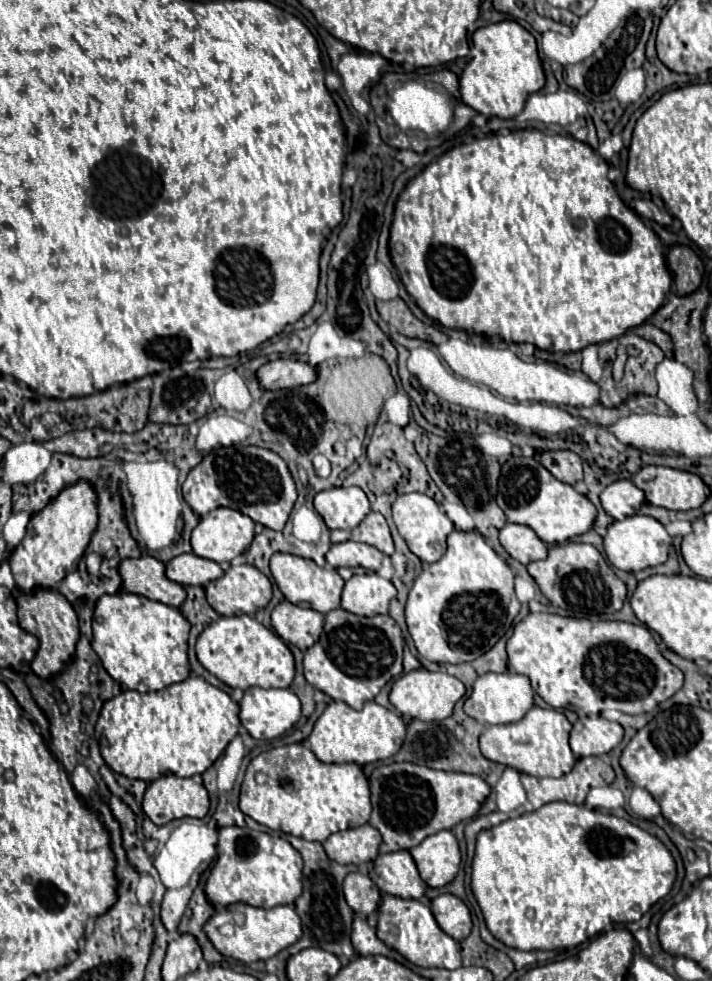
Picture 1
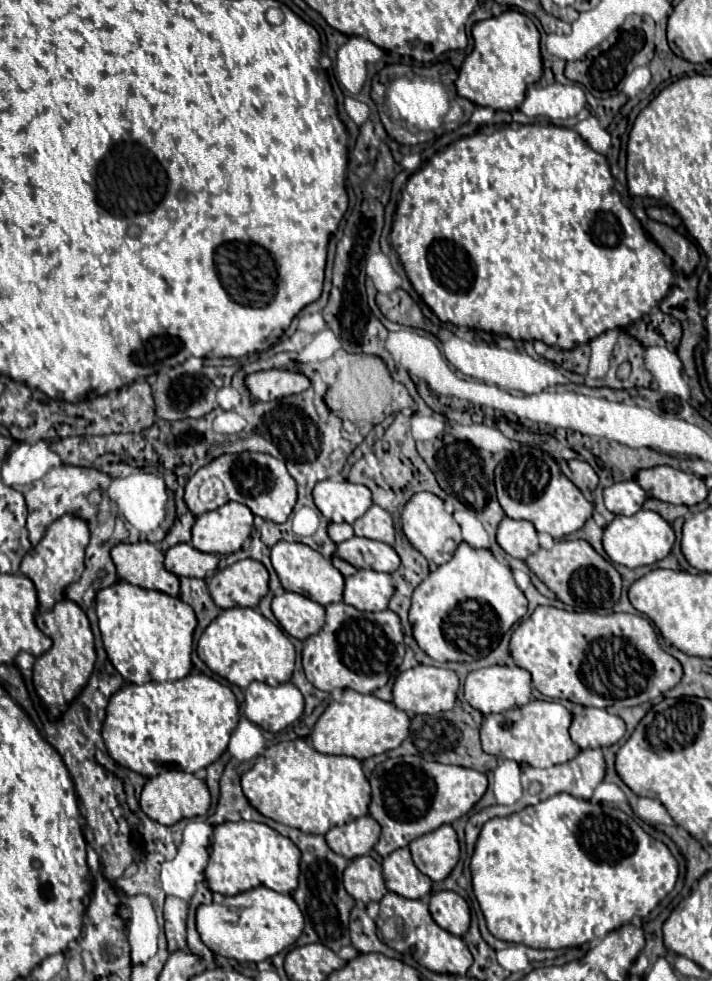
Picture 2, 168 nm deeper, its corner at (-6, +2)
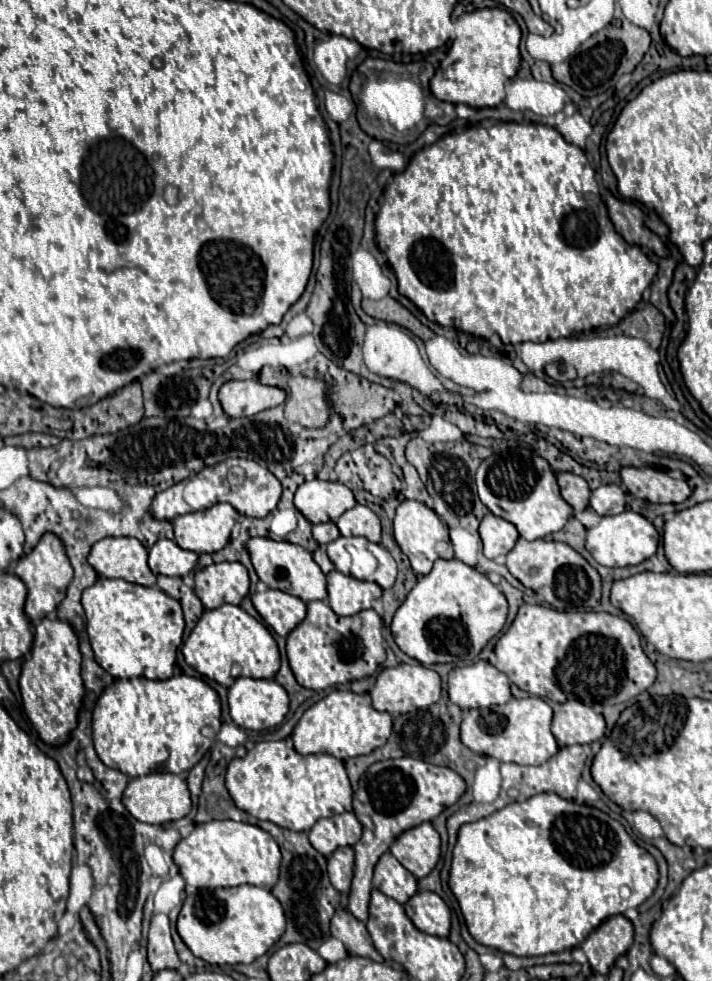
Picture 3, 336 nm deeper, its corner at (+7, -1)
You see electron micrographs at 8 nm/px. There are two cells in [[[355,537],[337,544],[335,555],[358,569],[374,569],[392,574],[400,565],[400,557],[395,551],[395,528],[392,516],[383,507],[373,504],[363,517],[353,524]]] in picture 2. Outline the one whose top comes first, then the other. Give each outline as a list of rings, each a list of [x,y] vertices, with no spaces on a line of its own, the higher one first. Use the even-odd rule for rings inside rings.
[[[373,504],[363,517],[353,524],[355,536],[380,541],[395,548],[395,528],[392,516],[383,507]]]
[[[357,536],[337,544],[335,555],[358,569],[374,569],[390,574],[396,571],[401,563],[392,546]]]

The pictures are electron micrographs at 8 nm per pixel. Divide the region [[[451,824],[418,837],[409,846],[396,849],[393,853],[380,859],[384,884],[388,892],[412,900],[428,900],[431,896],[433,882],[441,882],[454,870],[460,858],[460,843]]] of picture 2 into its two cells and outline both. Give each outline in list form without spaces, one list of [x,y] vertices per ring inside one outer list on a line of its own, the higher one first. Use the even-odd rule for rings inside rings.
[[[451,824],[409,843],[414,864],[432,882],[441,882],[454,870],[460,858],[460,843]]]
[[[409,846],[396,849],[380,859],[384,884],[388,892],[412,900],[428,900],[432,881],[414,864]]]

